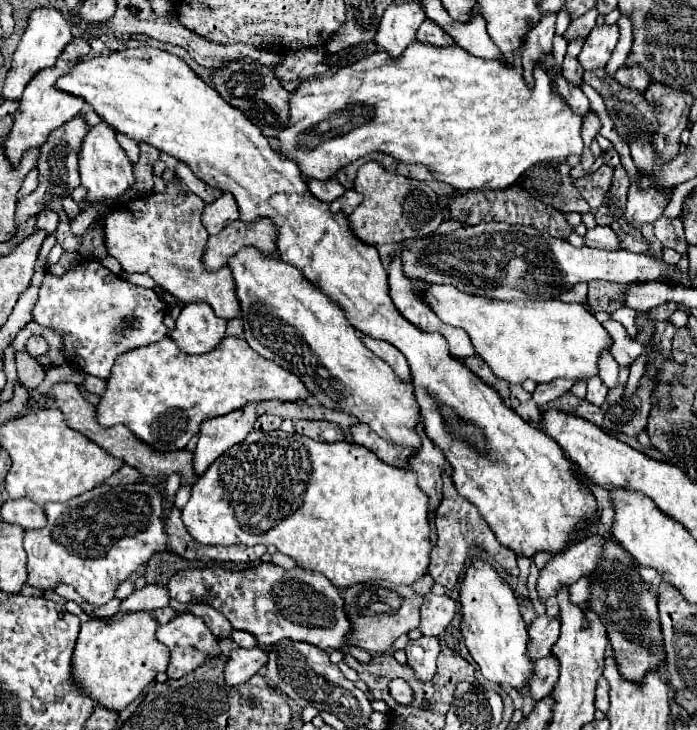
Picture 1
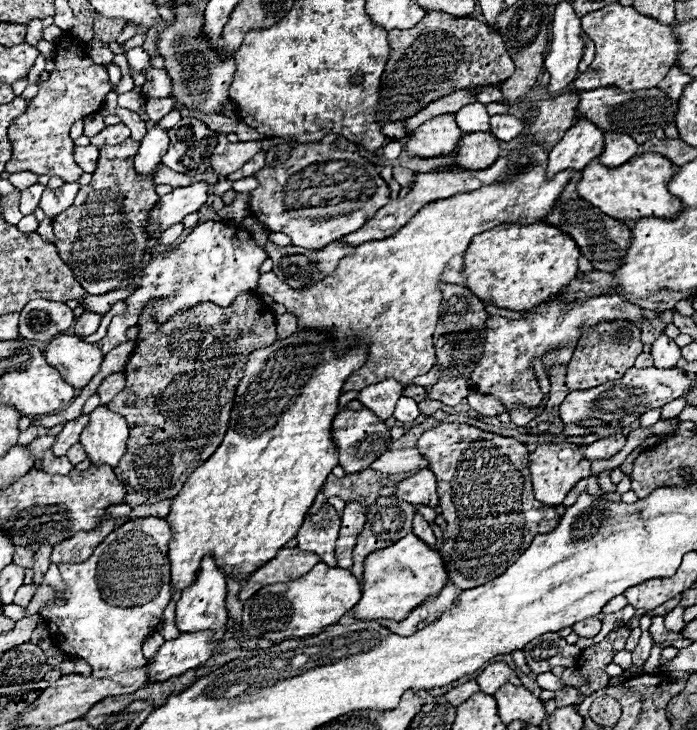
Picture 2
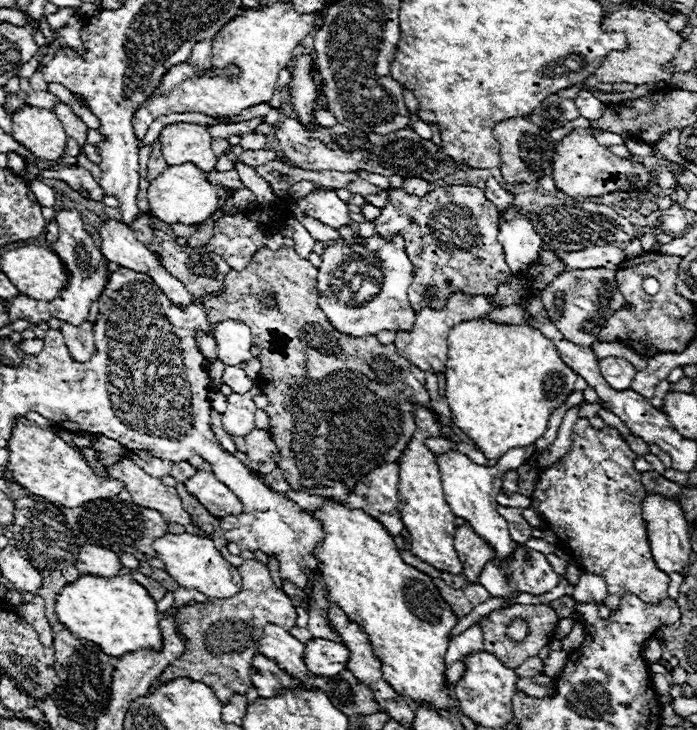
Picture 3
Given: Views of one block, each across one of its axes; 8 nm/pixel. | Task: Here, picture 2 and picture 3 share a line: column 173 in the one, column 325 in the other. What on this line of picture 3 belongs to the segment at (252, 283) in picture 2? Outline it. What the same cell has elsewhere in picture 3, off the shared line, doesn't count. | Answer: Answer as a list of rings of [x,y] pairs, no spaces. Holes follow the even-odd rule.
[[[378,236],[366,238],[366,244],[334,244],[328,246],[322,254],[322,266],[318,268],[318,292],[320,292],[320,308],[326,314],[328,322],[332,322],[334,328],[338,328],[340,334],[346,336],[366,336],[366,334],[378,334],[382,330],[390,330],[390,332],[398,332],[398,330],[410,330],[410,326],[414,324],[414,310],[408,302],[408,288],[412,284],[414,272],[412,272],[412,262],[406,256],[406,248],[404,248],[404,240],[400,236],[396,236],[392,242],[386,242]],[[336,256],[340,256],[342,260],[336,262]],[[340,264],[340,278],[338,278],[338,270],[336,266]],[[362,274],[364,280],[372,280],[378,286],[378,292],[366,300],[366,302],[358,302],[356,294],[350,288],[350,280]]]

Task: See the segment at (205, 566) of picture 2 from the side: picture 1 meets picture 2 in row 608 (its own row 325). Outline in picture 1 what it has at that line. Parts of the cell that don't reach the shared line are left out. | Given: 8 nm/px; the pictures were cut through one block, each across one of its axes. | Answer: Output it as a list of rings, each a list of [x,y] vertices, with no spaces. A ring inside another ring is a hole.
[[[194,302],[182,308],[170,338],[186,354],[204,354],[220,344],[224,332],[226,320],[218,318],[206,302]]]

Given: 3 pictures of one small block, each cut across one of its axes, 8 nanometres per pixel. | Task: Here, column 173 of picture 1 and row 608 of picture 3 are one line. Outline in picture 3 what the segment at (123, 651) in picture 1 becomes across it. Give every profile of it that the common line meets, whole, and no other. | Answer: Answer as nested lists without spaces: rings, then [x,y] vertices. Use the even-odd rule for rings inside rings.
[[[580,418],[572,430],[572,448],[564,456],[562,462],[542,468],[540,480],[536,484],[536,492],[532,496],[532,508],[540,514],[542,520],[550,526],[550,530],[558,536],[560,544],[568,548],[572,558],[580,564],[584,572],[594,572],[604,576],[608,596],[604,604],[614,612],[620,606],[620,598],[624,594],[636,594],[646,604],[660,604],[668,594],[670,576],[662,572],[652,560],[650,546],[646,540],[646,522],[642,520],[642,500],[646,490],[640,482],[640,472],[634,468],[636,454],[628,448],[622,436],[606,426],[604,430],[594,430],[586,418]]]

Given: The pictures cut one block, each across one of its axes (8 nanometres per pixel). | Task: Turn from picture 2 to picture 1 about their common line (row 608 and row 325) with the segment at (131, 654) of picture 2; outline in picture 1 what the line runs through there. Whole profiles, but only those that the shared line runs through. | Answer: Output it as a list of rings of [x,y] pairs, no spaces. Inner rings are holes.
[[[82,260],[60,278],[46,272],[38,304],[32,310],[34,322],[62,334],[66,360],[102,380],[110,376],[116,354],[154,344],[166,336],[164,314],[166,304],[152,290],[118,278],[96,260]]]

